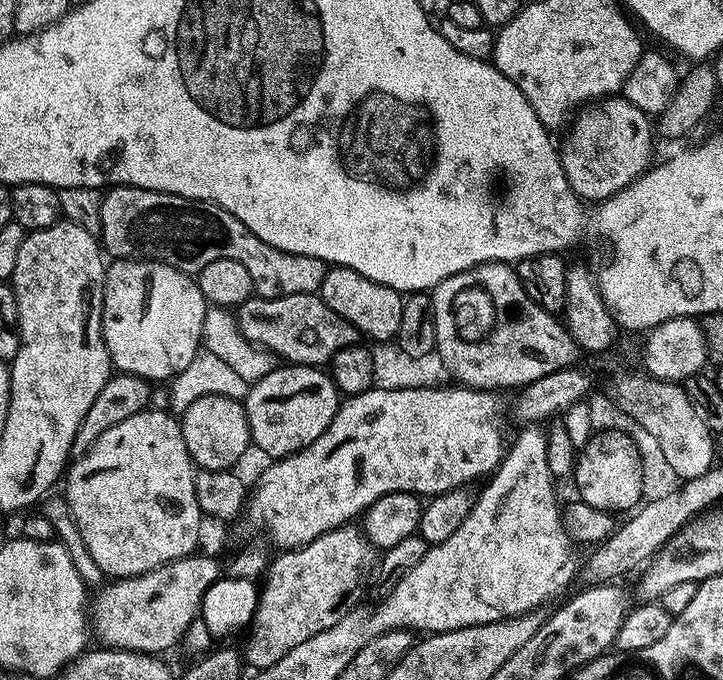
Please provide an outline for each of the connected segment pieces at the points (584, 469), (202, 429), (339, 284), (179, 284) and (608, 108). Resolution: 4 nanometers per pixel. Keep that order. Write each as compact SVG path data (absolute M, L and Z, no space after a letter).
M619 427L605 432L593 431L584 448L579 449L574 465L574 481L580 491L579 499L603 512L619 514L635 509L642 500L642 458L638 446Z
M210 394L206 397L200 397L197 401L190 403L179 417L182 438L186 442L186 450L192 455L192 463L197 469L205 472L214 470L232 470L237 466L236 463L244 456L244 451L250 448L250 437L248 434L248 419L244 413L243 403L234 398Z
M339 266L329 267L326 278L322 278L322 286L318 295L324 299L326 306L334 310L334 314L342 314L346 322L350 322L360 332L361 337L374 340L372 342L388 342L395 337L398 326L402 326L402 306L405 297L395 292L390 286L382 286L362 274L358 270L350 270Z
M116 258L104 269L104 305L102 306L102 334L108 347L108 353L112 359L113 369L129 376L141 376L149 382L156 380L171 381L180 371L189 366L191 360L201 351L201 336L203 334L203 318L206 309L206 301L202 290L197 286L195 279L189 273L169 264L163 264L155 258Z
M613 94L585 103L575 116L576 121L558 151L566 182L581 200L609 200L648 171L654 124L647 112L638 110L623 95Z

